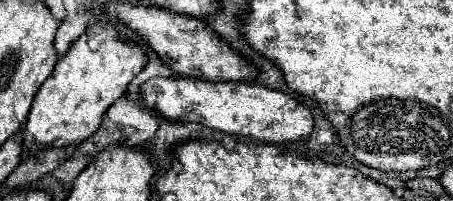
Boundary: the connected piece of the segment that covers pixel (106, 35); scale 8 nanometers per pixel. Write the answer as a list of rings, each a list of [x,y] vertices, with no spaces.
[[[97,22],[71,44],[69,52],[55,64],[53,74],[39,88],[25,124],[25,132],[33,130],[33,140],[25,142],[25,152],[29,152],[31,144],[41,148],[69,148],[91,138],[107,108],[125,94],[127,84],[143,66],[145,54],[139,46],[121,42],[111,24]]]

